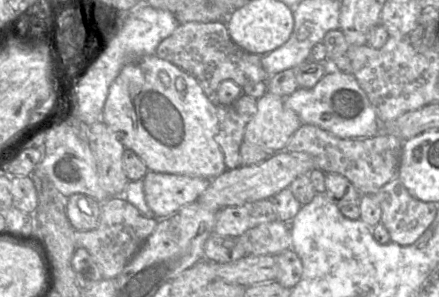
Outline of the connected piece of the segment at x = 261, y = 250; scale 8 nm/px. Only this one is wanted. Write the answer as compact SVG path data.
M280 221L262 223L240 236L248 255L278 255L292 249L289 226Z

